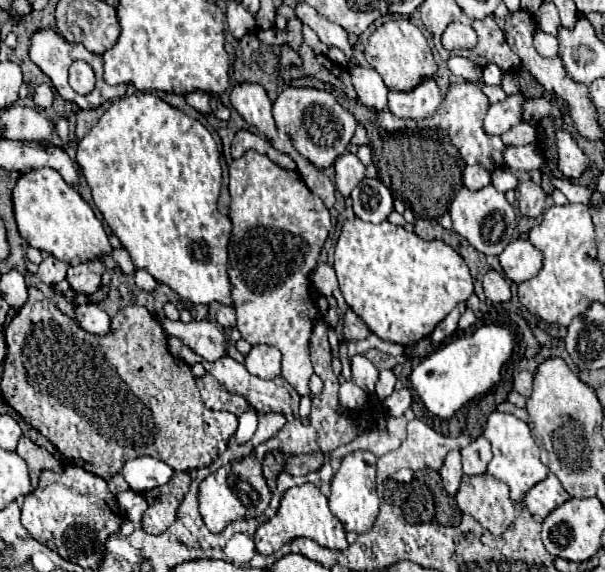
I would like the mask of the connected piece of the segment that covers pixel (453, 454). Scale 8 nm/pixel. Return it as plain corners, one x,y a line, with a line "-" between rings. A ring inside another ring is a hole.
451,450
439,470
441,474
441,480
443,480
443,486
449,494
455,494
457,488
459,488
459,482
461,482
461,476
463,476
463,470
461,470
461,452
459,450

